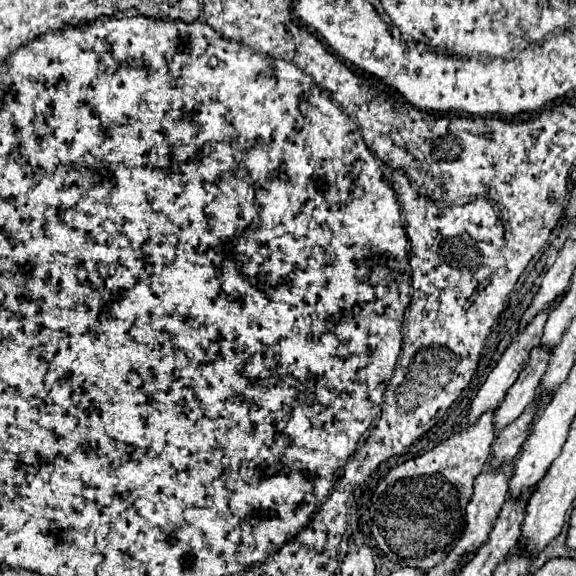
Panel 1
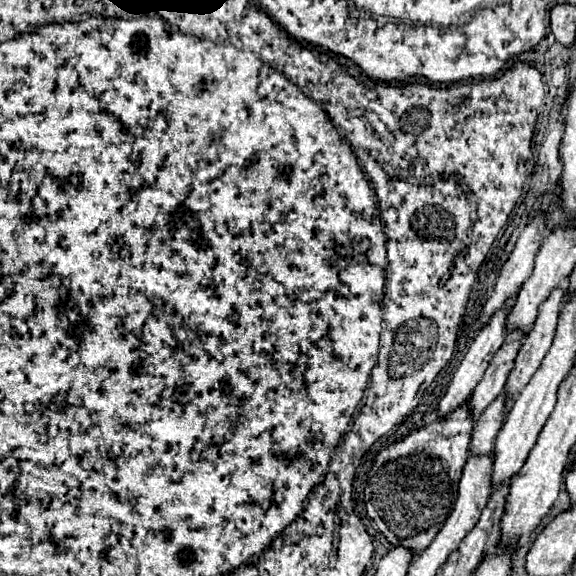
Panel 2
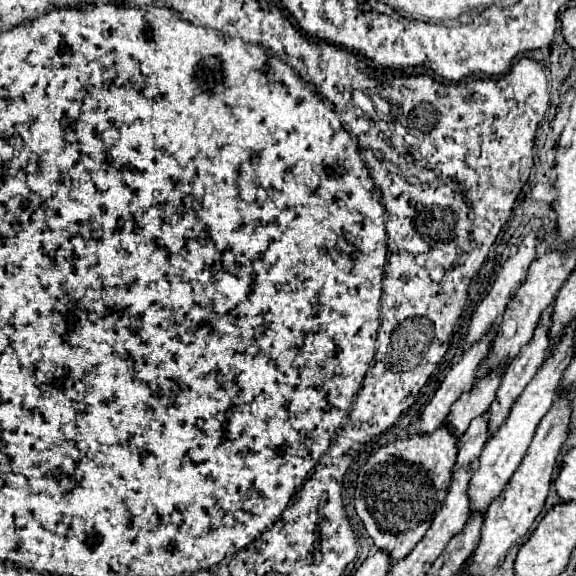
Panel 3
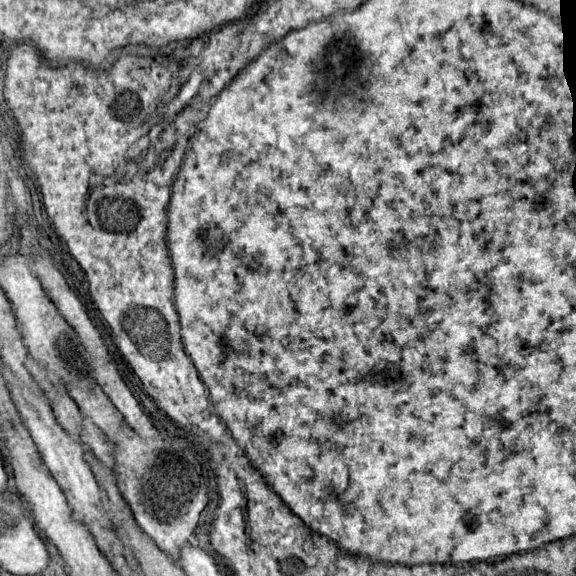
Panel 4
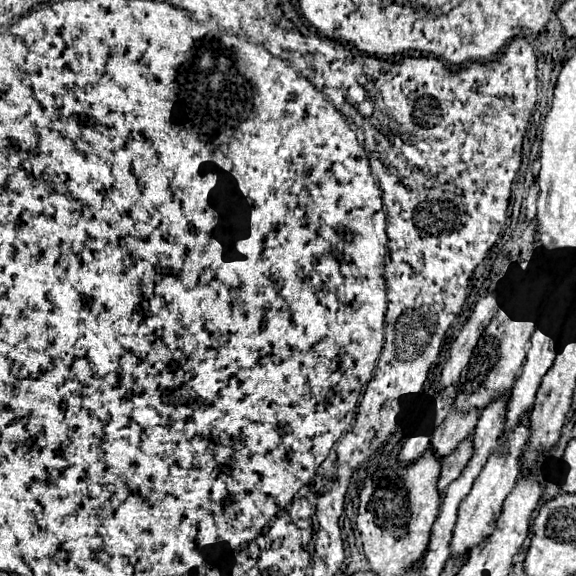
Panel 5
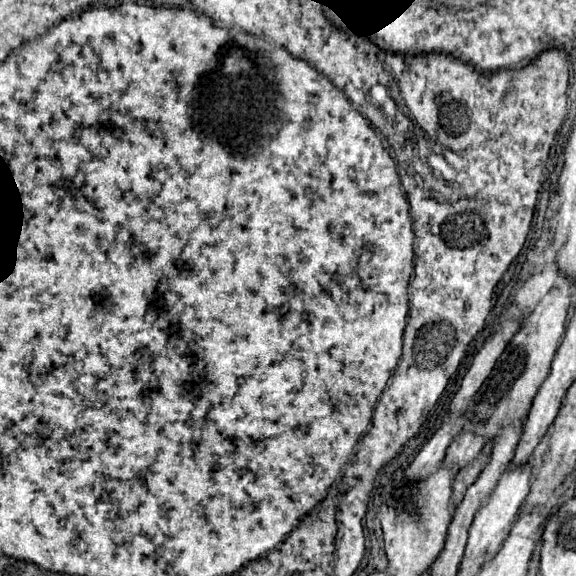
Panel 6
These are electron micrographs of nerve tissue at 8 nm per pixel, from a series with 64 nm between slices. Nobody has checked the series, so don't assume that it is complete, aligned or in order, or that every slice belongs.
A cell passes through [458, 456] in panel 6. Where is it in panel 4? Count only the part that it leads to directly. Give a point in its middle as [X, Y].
[109, 420]

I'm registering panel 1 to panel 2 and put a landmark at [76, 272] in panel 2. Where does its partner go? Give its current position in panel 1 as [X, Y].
[102, 269]

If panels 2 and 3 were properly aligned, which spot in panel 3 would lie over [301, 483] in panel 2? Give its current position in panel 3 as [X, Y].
[289, 478]

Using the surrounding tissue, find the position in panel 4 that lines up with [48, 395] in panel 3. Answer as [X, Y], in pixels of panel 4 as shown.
[512, 375]

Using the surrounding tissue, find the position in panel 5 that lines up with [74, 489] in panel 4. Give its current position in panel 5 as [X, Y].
[490, 499]

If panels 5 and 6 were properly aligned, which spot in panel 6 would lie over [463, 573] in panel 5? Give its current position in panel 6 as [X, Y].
[478, 575]

